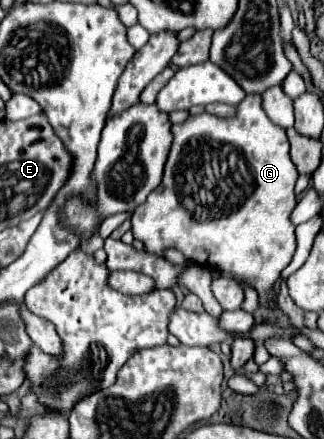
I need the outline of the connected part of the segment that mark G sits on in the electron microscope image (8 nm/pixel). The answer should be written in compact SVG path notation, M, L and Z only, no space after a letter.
M246 95L246 99L238 105L236 117L218 119L210 113L202 113L188 117L182 125L174 125L172 133L174 143L164 167L162 183L132 215L134 237L140 239L150 253L162 255L166 247L176 247L188 261L214 265L216 269L230 273L244 285L256 289L260 307L274 309L274 283L296 251L296 235L294 225L290 223L290 213L296 207L294 185L298 181L298 169L290 157L286 129L274 125L266 117L260 95Z

